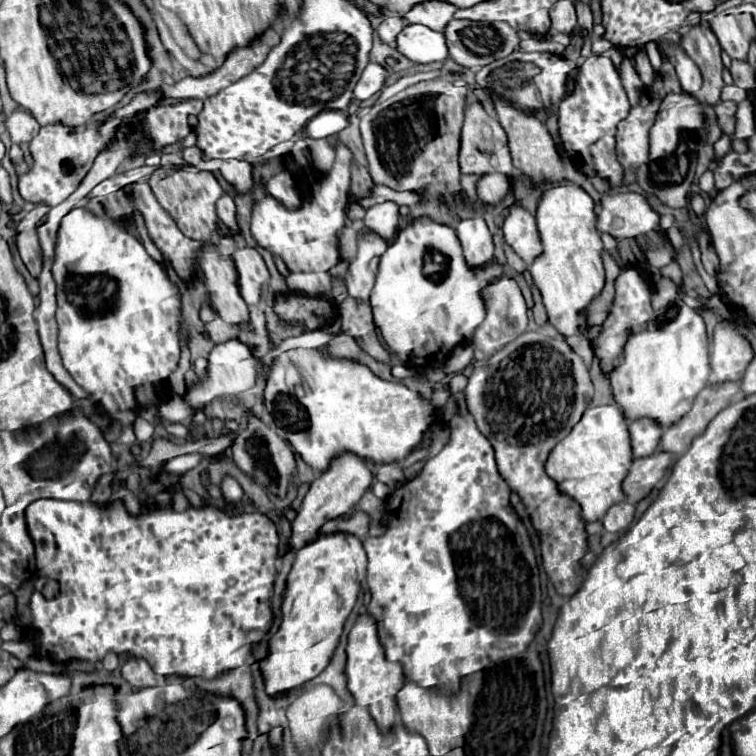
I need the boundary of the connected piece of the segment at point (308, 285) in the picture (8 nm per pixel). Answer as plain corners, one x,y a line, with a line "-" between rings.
327,272
319,274
289,274
287,286
291,292
301,292
307,296
325,296
331,294
331,276

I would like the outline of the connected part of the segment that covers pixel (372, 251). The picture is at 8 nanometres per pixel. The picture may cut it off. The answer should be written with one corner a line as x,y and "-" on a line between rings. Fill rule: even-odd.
363,228
359,232
359,254
349,264
345,286
349,296
359,300
369,300
369,292
375,284
375,274
379,266
379,256
387,250
387,242
381,236
375,236
369,228

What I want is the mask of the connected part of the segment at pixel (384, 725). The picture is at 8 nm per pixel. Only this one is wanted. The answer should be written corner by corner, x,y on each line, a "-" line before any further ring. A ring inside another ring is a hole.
361,614
349,632
345,674
347,674
347,688
353,694
355,704
367,706
371,710
371,716
375,718
381,732
390,730
394,724
395,713
399,712
395,694
405,684
405,676
403,676
403,666
399,662
389,662
385,658
385,650
377,634
377,622
371,614

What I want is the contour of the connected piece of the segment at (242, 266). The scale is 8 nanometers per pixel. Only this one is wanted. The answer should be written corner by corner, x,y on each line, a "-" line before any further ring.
253,248
235,250
231,258
237,268
237,284
241,298
247,302
247,306
257,304
261,294
261,284
269,280
269,272
265,268
263,258

